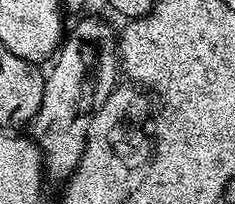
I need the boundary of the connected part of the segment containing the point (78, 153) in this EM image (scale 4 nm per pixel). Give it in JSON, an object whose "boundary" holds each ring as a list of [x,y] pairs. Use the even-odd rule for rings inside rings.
{"boundary":[[[88,17],[73,29],[71,26],[66,40],[55,54],[56,66],[44,82],[40,110],[30,122],[30,136],[44,154],[43,171],[49,178],[67,179],[80,165],[86,135],[90,131],[90,119],[98,115],[98,107],[110,99],[112,90],[118,85],[117,49],[117,30],[112,30],[106,22],[96,17]],[[96,41],[100,41],[100,49],[104,53],[100,53]]]}

